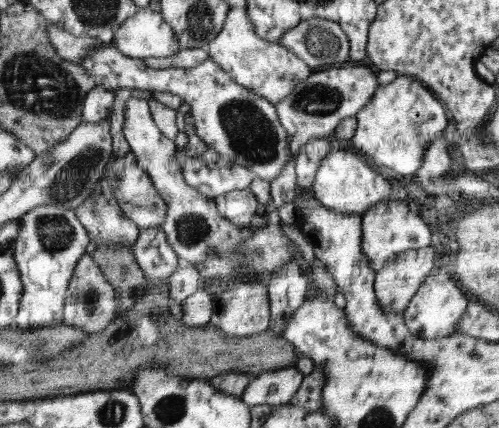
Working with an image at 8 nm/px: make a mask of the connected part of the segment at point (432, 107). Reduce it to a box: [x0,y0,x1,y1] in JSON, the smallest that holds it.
[351,75,449,178]

